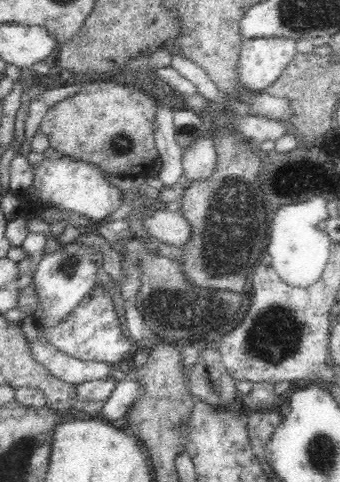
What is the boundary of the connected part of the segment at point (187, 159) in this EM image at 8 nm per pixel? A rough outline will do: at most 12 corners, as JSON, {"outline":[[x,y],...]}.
{"outline":[[211,137],[196,138],[182,154],[189,182],[211,176],[216,150]]}

